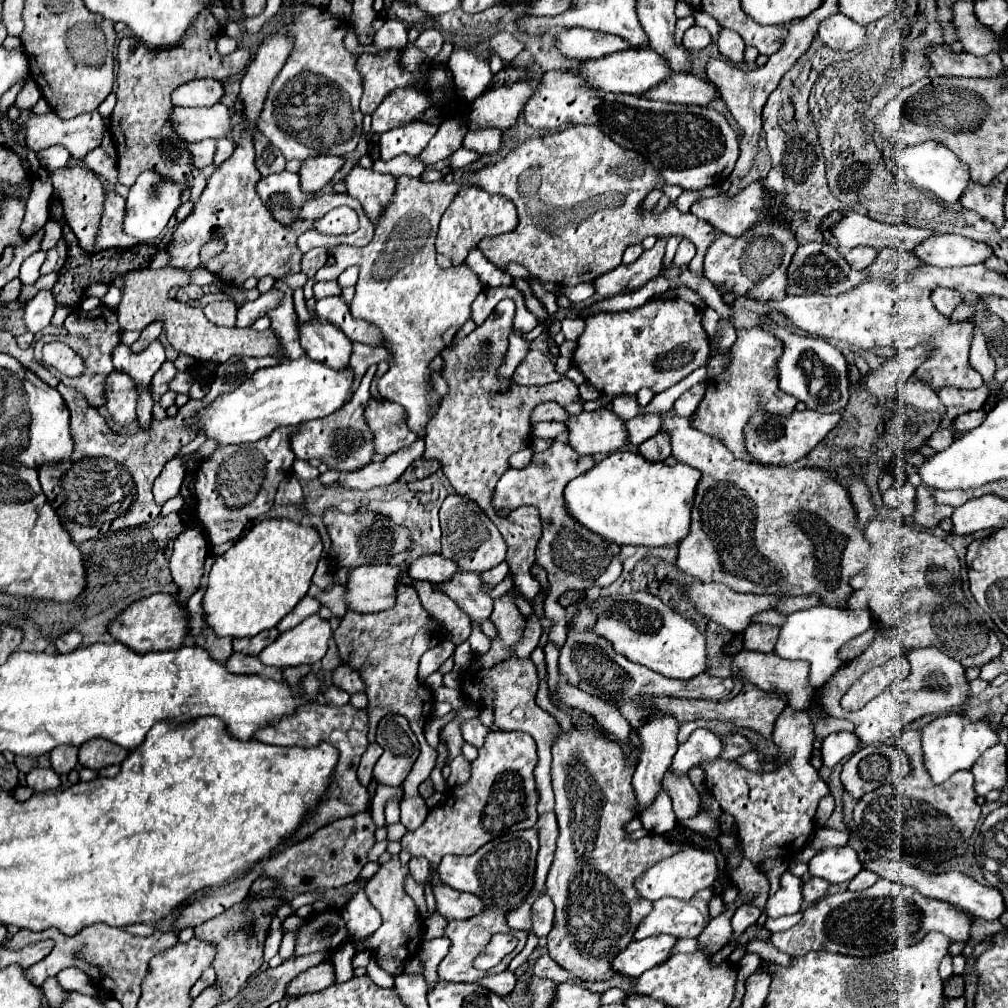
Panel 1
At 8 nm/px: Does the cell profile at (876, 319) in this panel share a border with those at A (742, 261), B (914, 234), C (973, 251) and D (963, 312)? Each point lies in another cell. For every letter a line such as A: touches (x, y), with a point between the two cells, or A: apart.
A: touches (778, 300)
B: touches (896, 249)
C: touches (918, 257)
D: touches (958, 321)

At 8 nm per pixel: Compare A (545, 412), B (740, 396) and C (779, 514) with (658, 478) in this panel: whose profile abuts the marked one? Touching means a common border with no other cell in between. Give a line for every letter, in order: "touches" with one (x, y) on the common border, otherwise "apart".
A: apart
B: apart
C: touches (694, 496)

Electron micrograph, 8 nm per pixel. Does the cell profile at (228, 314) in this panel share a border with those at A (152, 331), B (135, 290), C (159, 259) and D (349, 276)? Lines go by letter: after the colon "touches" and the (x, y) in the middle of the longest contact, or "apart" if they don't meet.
A: apart
B: touches (213, 322)
C: apart
D: apart

